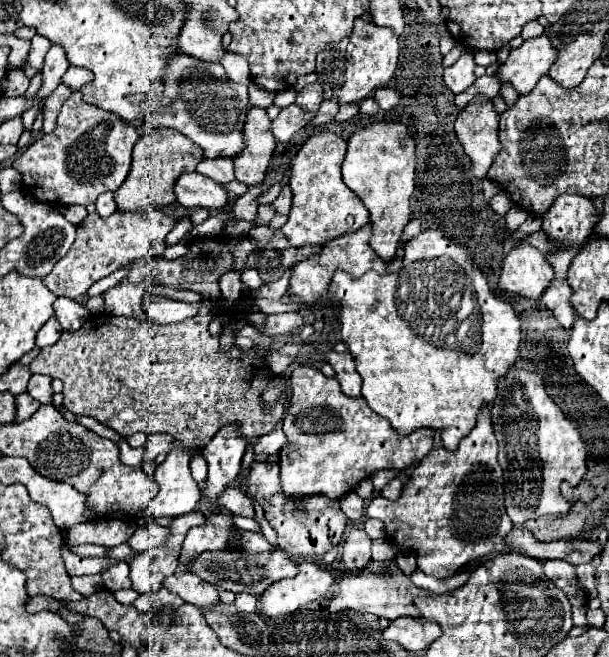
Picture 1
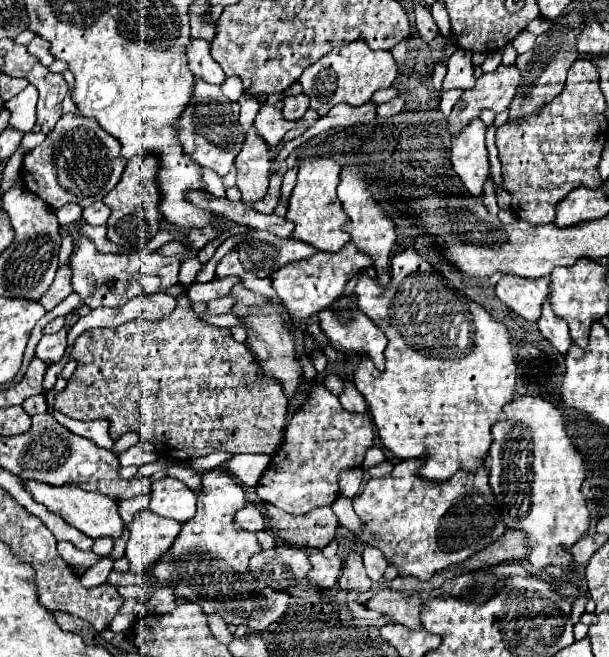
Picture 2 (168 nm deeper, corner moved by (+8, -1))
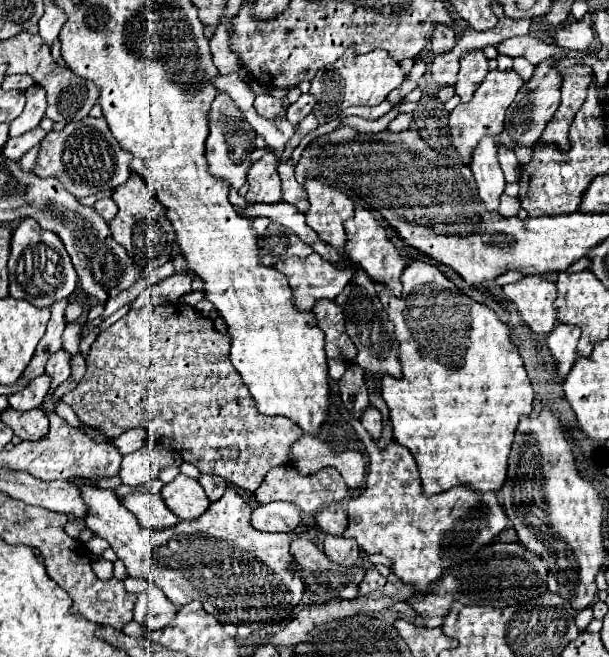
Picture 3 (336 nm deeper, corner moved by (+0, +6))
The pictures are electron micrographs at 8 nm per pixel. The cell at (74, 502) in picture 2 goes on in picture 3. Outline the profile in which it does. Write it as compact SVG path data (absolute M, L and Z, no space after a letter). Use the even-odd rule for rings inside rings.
M84 485L80 493L88 505L88 529L110 543L124 561L128 577L154 583L178 607L198 599L220 623L240 625L284 621L302 599L306 585L300 569L292 567L288 535L256 531L250 525L252 509L234 487L228 487L202 517L164 529L142 527L110 489Z

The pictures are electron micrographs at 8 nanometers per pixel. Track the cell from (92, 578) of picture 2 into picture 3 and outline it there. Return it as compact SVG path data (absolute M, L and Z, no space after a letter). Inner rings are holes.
M94 559L92 569L98 579L112 579L112 563L106 559Z

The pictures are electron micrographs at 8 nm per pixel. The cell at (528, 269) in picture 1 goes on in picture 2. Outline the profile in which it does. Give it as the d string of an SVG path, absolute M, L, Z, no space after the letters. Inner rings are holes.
M506 274L496 284L496 296L528 322L536 322L550 294L548 278L520 278Z

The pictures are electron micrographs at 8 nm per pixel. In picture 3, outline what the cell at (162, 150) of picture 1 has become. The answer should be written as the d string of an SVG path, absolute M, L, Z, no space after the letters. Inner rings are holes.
M132 173L132 177L114 191L112 199L120 209L114 221L110 221L112 235L126 249L134 265L144 269L150 265L164 265L166 261L170 261L174 255L176 233L170 221L164 217L166 209L162 209L160 201L154 197L154 191L150 189L150 185L146 185L142 177L138 177L138 173Z

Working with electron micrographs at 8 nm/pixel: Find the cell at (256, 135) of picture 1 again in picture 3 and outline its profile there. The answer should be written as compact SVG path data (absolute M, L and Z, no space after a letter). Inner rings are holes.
M272 151L264 155L260 161L256 161L250 167L248 173L248 193L244 199L248 203L280 203L282 193L280 193L280 177L278 177L278 159Z

